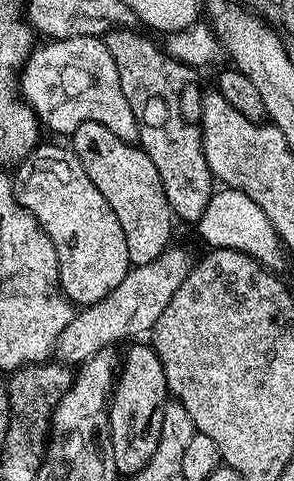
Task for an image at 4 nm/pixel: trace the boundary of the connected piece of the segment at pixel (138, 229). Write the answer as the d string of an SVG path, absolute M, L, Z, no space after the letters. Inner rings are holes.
M84 122L76 126L72 140L74 140L74 145L72 145L74 156L80 158L88 178L92 178L92 186L96 186L100 194L104 194L104 202L112 206L112 214L116 214L117 220L120 221L120 230L124 230L124 242L128 242L128 258L131 265L152 262L152 258L156 258L172 244L170 240L172 213L166 197L163 173L161 171L158 173L158 168L154 165L155 157L151 153L139 150L129 140L116 138L116 134L112 134L108 126L100 126L100 122Z

